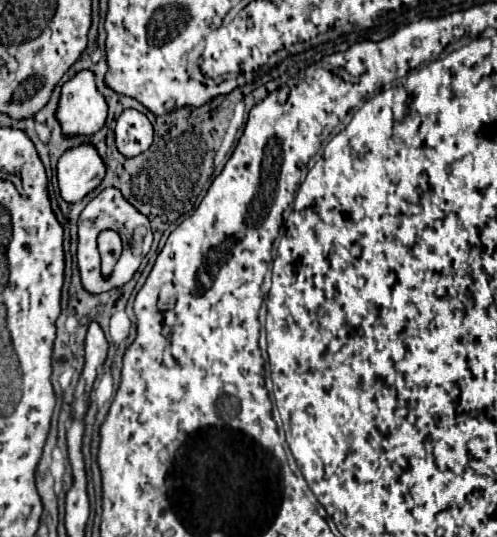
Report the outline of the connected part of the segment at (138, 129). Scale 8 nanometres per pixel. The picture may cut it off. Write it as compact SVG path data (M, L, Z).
M125 110L115 126L115 144L117 150L127 156L143 154L153 142L153 126L145 114L137 110Z

